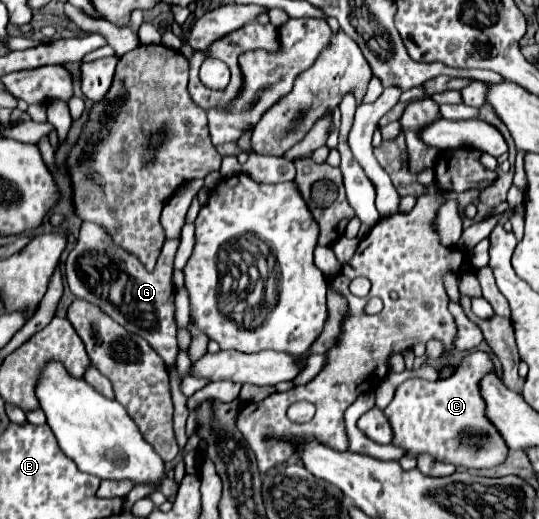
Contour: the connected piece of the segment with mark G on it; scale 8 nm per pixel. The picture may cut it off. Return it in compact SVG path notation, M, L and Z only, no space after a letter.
M84 222L78 242L66 258L66 278L72 294L100 306L126 330L148 340L148 344L160 354L168 368L176 364L180 350L174 324L174 288L170 284L176 248L176 240L166 240L154 272L146 272L138 258L118 248L100 226Z

